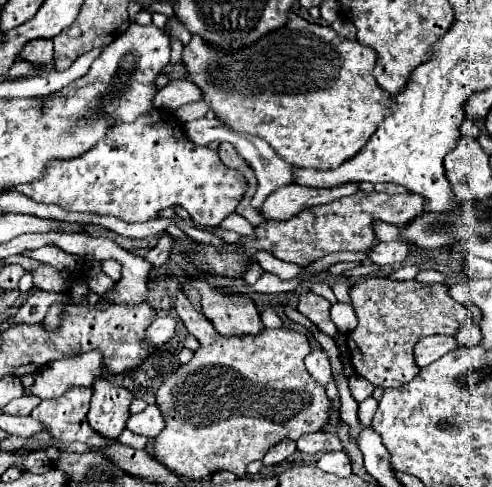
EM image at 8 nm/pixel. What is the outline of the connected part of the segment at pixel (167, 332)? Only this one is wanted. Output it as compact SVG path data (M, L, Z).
M160 313L158 319L146 331L146 343L152 347L162 347L176 331L178 319L174 313Z

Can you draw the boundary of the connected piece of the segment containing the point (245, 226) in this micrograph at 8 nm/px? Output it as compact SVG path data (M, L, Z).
M238 213L228 215L228 217L220 223L220 227L230 229L230 231L236 231L236 233L240 233L240 235L244 235L244 237L254 237L254 227L252 227L242 215L238 215Z

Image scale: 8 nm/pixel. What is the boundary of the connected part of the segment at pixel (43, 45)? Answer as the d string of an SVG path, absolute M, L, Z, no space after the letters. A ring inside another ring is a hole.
M32 39L22 47L22 59L28 59L36 65L54 63L54 45L52 39Z

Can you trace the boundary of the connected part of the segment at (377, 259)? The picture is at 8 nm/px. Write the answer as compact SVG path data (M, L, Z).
M399 241L380 242L374 250L369 253L368 258L379 266L401 263L402 260L412 255L411 251L406 249L407 247L407 244Z

